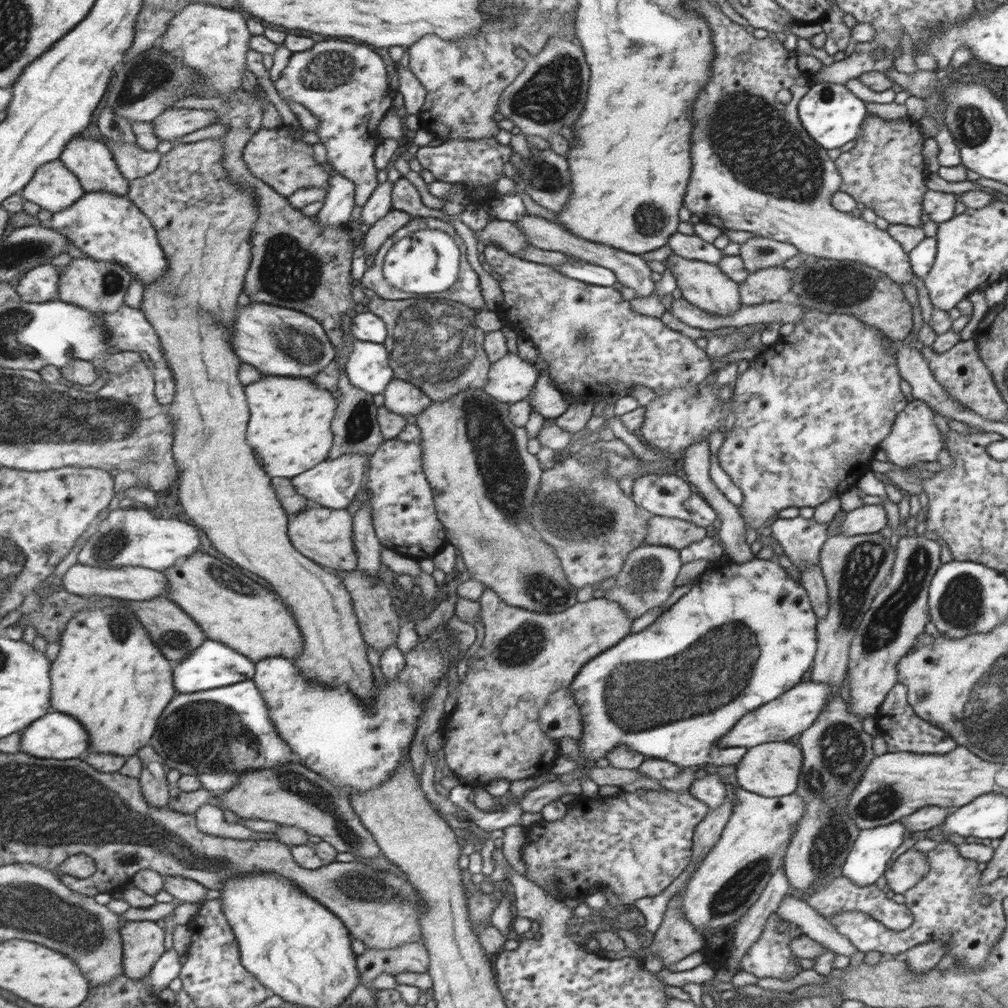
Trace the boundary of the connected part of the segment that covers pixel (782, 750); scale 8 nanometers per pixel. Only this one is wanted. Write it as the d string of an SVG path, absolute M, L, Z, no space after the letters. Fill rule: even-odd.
M765 742L746 749L735 767L731 781L737 786L765 798L781 797L793 793L797 784L797 774L803 762L801 748L783 742Z

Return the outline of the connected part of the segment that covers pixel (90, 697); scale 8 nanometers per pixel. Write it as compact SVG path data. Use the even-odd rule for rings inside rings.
M93 596L92 600L93 606L87 608L87 610L78 612L75 618L68 623L61 640L59 640L60 653L52 663L52 706L55 706L59 712L73 714L75 718L81 718L81 722L85 722L85 728L90 735L90 742L93 744L91 752L130 757L137 755L139 750L150 744L153 735L156 733L157 726L160 726L161 716L163 716L165 710L168 708L172 698L178 694L174 674L175 664L164 656L160 648L155 644L155 641L151 638L152 636L149 634L148 628L137 620L135 612L131 608L127 608L123 604L123 601L117 598L96 596Z

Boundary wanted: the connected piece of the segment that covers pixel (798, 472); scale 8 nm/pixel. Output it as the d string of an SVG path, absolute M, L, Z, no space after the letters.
M801 307L803 318L800 321L793 323L793 330L791 330L790 334L787 336L779 336L773 344L767 346L765 350L761 351L756 359L753 359L748 363L746 370L735 380L735 386L731 399L727 403L727 412L730 418L728 419L725 428L726 431L729 431L729 433L724 436L722 445L717 450L717 458L721 470L723 470L723 472L729 476L731 482L733 482L733 484L741 491L742 503L738 506L738 511L744 522L744 530L747 530L747 528L753 528L755 530L763 527L765 522L767 522L771 516L777 515L777 512L779 512L779 510L783 510L783 508L789 508L789 506L796 506L797 508L801 508L801 506L809 506L809 508L813 508L814 506L824 503L828 500L828 498L831 498L831 496L839 496L841 492L843 492L843 488L847 488L847 484L845 484L845 486L841 486L841 484L831 484L831 482L855 482L855 480L857 480L857 478L859 478L863 472L870 470L869 464L871 464L871 458L873 458L875 446L877 446L881 440L884 440L884 438L888 436L892 425L895 424L897 414L901 413L903 408L905 408L905 404L907 404L907 402L905 402L905 396L903 396L903 394L901 394L901 390L899 390L899 382L901 382L901 378L899 378L900 374L897 374L896 358L894 357L894 354L891 353L889 349L886 349L882 343L880 335L883 334L880 332L880 330L877 330L874 326L861 322L858 318L848 314L826 313L825 311L818 311L809 307Z

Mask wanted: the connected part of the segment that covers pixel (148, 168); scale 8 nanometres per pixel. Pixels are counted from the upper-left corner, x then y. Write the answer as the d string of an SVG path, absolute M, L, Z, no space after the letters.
M104 137L102 141L108 144L116 158L117 167L129 182L156 172L162 162L162 154L157 150L143 150L138 144L115 142Z

